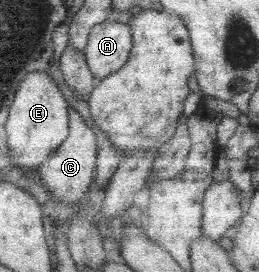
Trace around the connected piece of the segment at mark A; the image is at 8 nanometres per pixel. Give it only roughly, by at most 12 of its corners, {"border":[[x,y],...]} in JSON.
{"border":[[108,18],[89,30],[82,49],[98,81],[129,57],[131,31]]}

